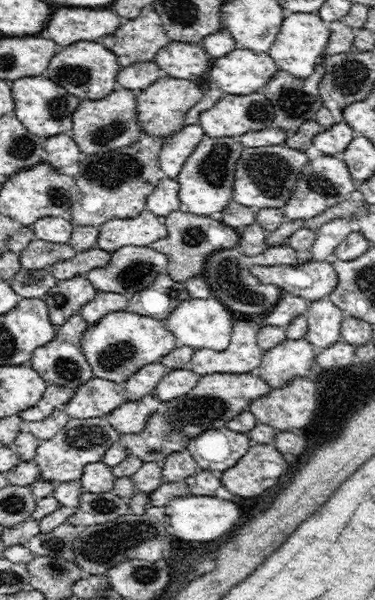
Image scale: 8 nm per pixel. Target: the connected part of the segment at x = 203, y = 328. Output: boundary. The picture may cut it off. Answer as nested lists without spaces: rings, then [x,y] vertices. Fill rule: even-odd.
[[[215,295],[207,298],[188,298],[182,301],[166,320],[166,327],[176,337],[176,348],[188,346],[199,349],[224,351],[230,344],[234,327],[233,313]]]

